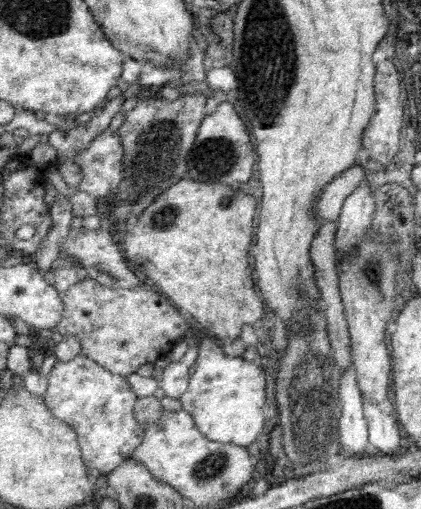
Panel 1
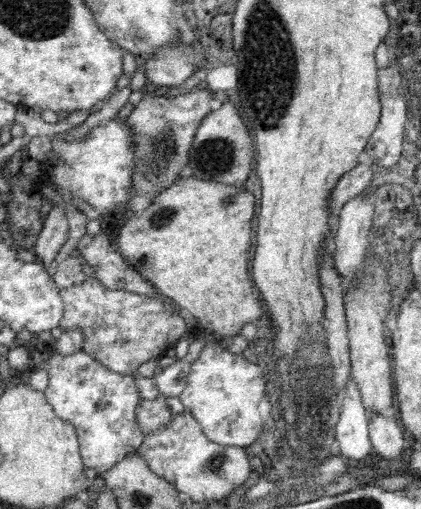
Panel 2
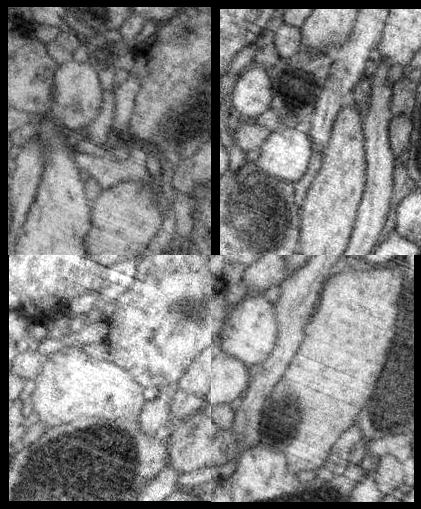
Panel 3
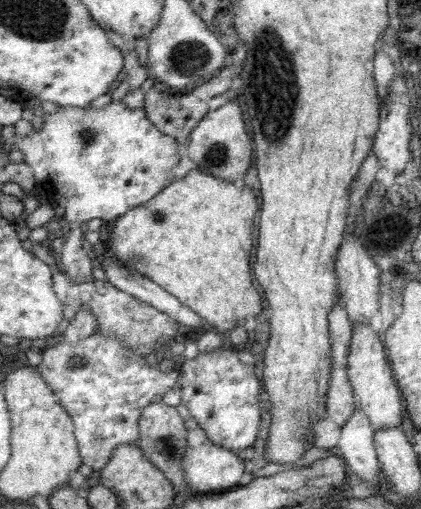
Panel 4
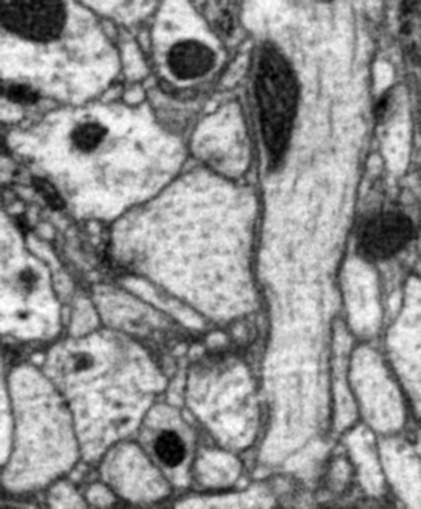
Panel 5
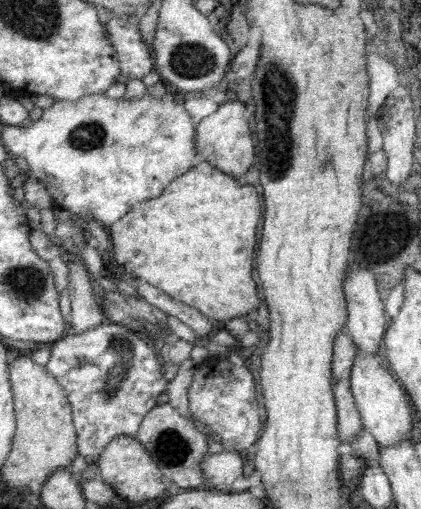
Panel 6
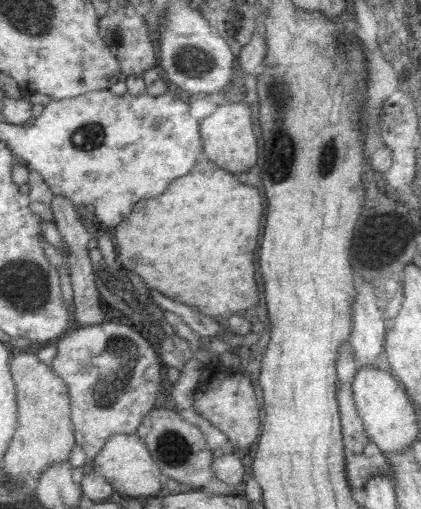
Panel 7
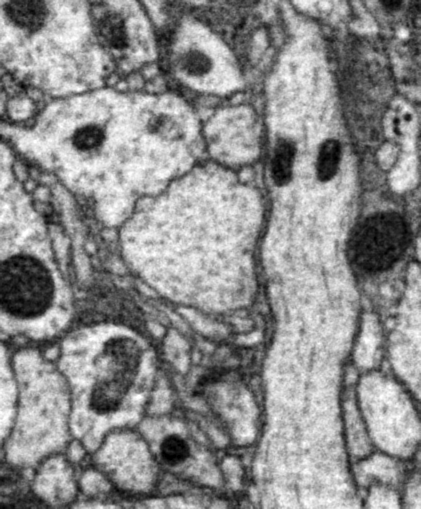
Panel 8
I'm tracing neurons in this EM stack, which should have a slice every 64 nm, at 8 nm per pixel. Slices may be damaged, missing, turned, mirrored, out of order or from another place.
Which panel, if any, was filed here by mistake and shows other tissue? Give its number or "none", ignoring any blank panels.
3

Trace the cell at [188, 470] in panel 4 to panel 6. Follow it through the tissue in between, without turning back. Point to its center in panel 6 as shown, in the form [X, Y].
[224, 469]

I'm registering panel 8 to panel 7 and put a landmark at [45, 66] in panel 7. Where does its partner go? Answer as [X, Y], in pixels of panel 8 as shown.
[45, 66]

